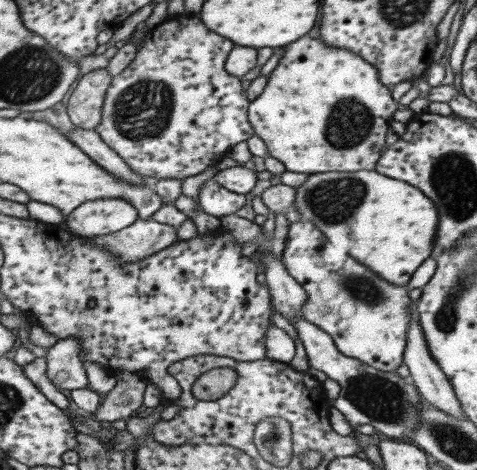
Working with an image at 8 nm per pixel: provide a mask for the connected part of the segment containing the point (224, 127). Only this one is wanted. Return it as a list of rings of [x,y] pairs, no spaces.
[[[184,16],[171,17],[165,19],[160,24],[154,26],[147,31],[141,38],[141,42],[136,47],[136,53],[133,60],[116,76],[111,78],[109,85],[105,89],[103,95],[103,105],[101,105],[101,121],[99,125],[95,125],[95,132],[99,134],[99,138],[103,140],[105,145],[121,158],[136,174],[143,177],[156,177],[157,179],[175,178],[183,180],[187,177],[197,175],[201,171],[216,165],[223,157],[227,156],[232,147],[241,142],[246,141],[254,135],[253,128],[247,117],[247,107],[249,101],[245,99],[245,93],[241,88],[241,82],[225,71],[224,63],[229,50],[233,49],[234,43],[229,39],[222,38],[221,35],[209,30],[198,17],[188,19]]]

